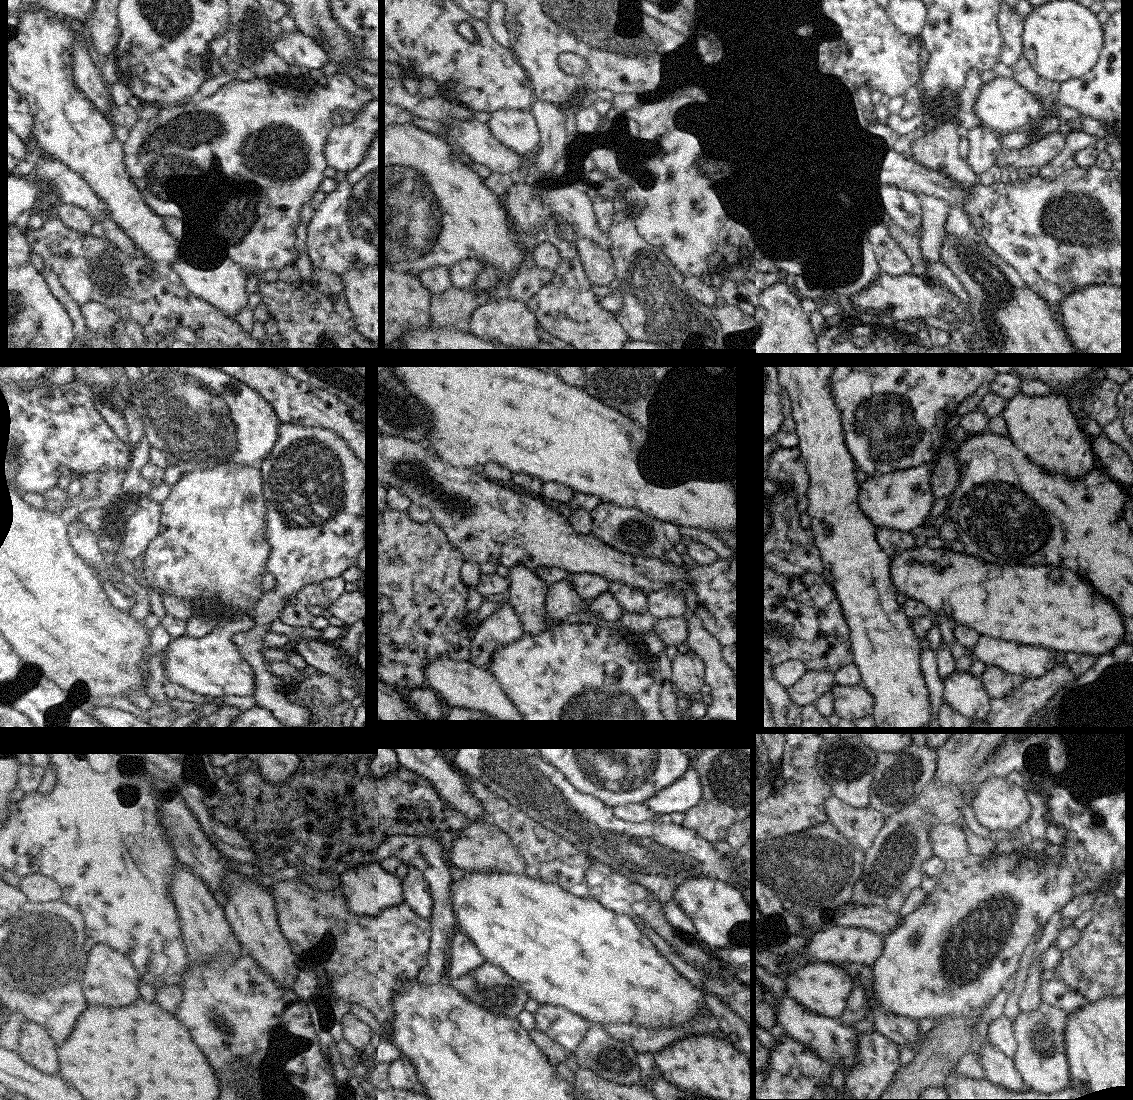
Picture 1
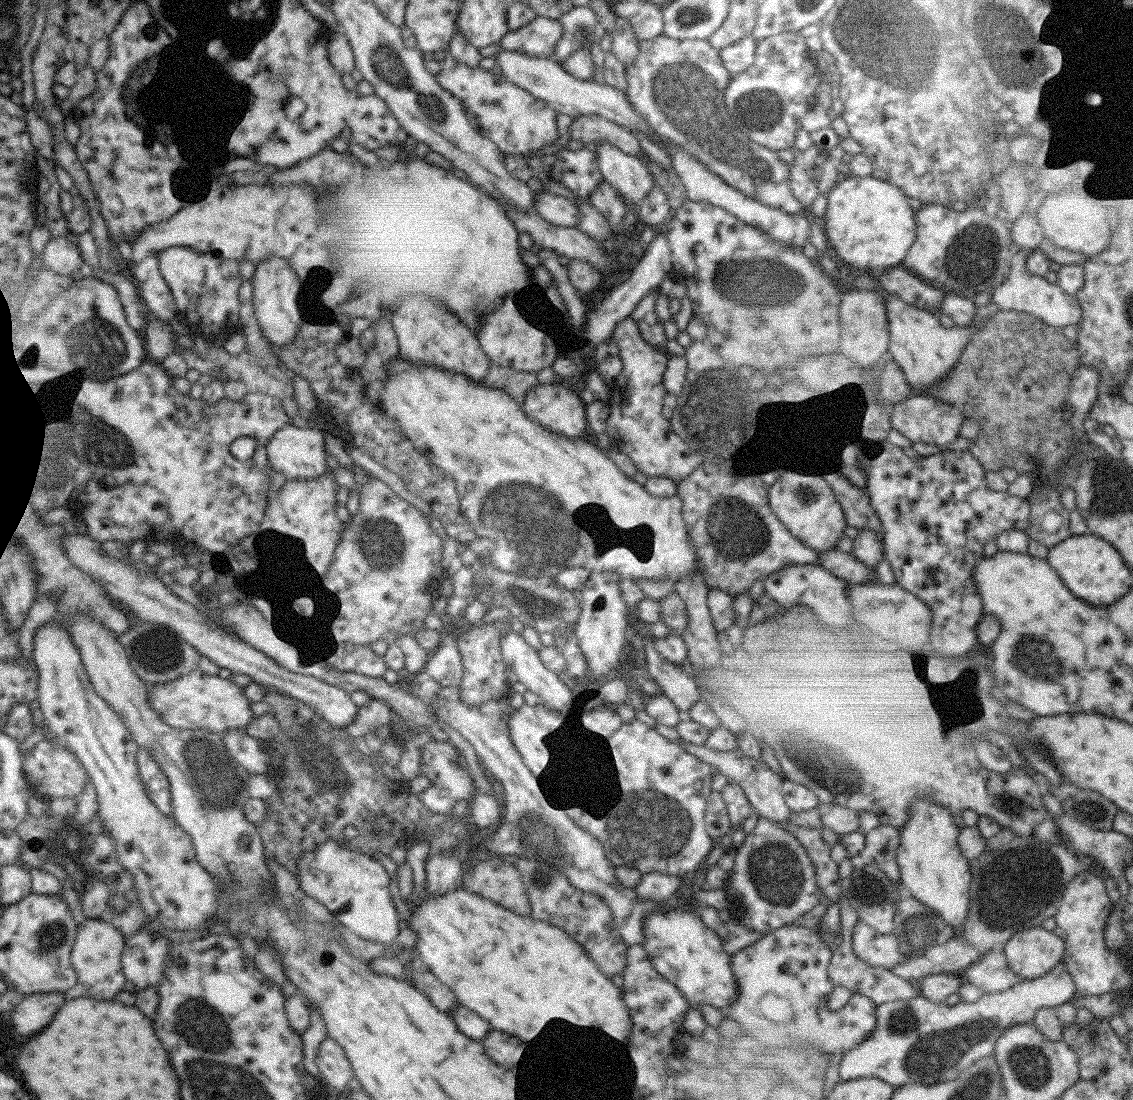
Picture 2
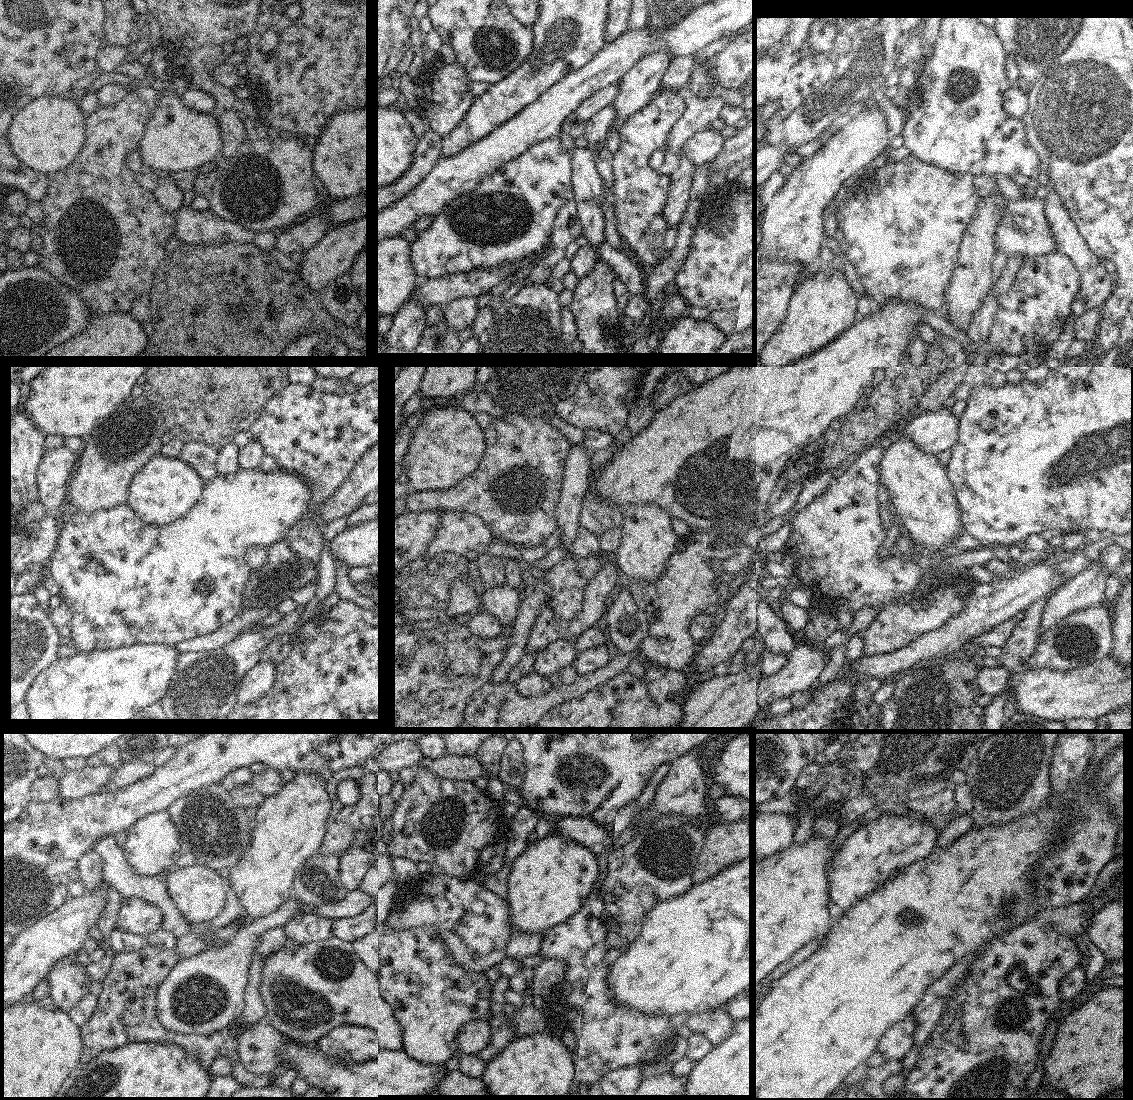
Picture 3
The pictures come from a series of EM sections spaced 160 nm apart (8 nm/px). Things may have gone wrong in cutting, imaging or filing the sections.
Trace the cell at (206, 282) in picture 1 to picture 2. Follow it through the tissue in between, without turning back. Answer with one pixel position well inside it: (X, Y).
(282, 305)

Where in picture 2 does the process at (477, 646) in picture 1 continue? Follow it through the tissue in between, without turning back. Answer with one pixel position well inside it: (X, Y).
(520, 659)

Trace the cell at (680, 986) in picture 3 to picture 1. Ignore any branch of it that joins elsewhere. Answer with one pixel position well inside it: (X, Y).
(568, 951)

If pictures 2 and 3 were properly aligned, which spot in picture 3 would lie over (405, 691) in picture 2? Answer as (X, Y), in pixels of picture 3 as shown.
(823, 675)

